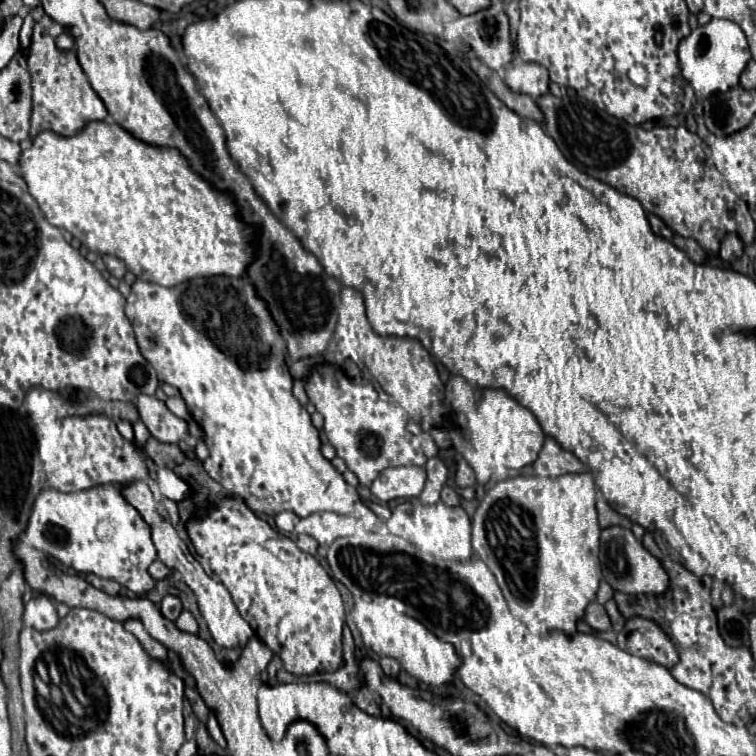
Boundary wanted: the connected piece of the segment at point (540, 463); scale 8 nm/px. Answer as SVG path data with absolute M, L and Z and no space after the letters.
M546 437L538 453L538 459L532 463L532 467L534 467L534 473L540 477L558 477L564 473L584 471L582 461L574 453L562 449L552 437Z

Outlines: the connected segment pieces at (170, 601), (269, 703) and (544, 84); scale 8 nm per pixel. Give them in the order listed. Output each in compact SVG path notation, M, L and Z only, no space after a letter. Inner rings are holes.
M166 595L166 597L162 599L162 603L160 603L160 611L162 611L162 615L164 615L166 619L176 621L178 615L180 615L180 611L182 611L182 603L180 603L178 597Z
M260 683L258 713L266 735L280 741L292 721L306 721L306 683Z
M512 63L506 69L506 85L516 93L540 97L548 93L548 71L536 63Z

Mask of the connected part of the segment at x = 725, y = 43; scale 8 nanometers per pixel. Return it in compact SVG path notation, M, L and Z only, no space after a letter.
M712 19L710 23L694 29L686 39L682 39L678 57L682 75L694 87L698 97L708 97L714 91L728 91L730 87L736 87L740 73L752 59L744 31L726 19Z

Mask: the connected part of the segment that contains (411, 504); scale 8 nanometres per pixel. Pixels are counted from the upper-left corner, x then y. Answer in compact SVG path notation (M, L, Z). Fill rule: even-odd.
M406 499L400 503L394 513L400 511L400 519L394 521L394 529L398 535L408 539L412 545L418 549L440 557L440 559L468 559L472 555L472 545L470 545L470 519L466 511L458 507L448 507L442 501L434 505L422 505L420 499Z

